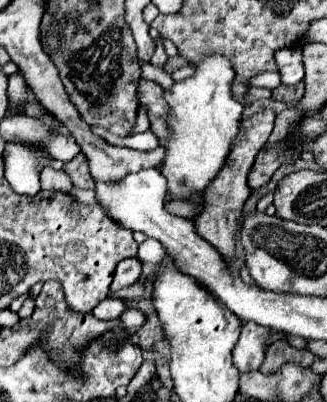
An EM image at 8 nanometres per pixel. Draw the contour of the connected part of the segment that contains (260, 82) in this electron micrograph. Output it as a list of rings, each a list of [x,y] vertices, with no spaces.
[[[263,72],[263,74],[251,78],[251,86],[259,86],[259,88],[275,90],[275,88],[281,86],[281,78],[279,78],[277,72]]]

